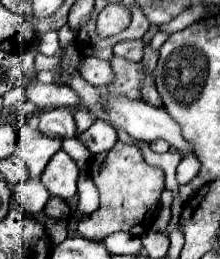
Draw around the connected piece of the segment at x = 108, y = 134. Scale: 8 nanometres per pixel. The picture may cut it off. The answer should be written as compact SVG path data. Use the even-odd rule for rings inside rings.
M97 120L89 130L85 130L83 134L79 134L77 138L89 148L91 154L109 152L115 146L115 142L117 142L115 128L109 126L107 122L103 122L103 120Z

